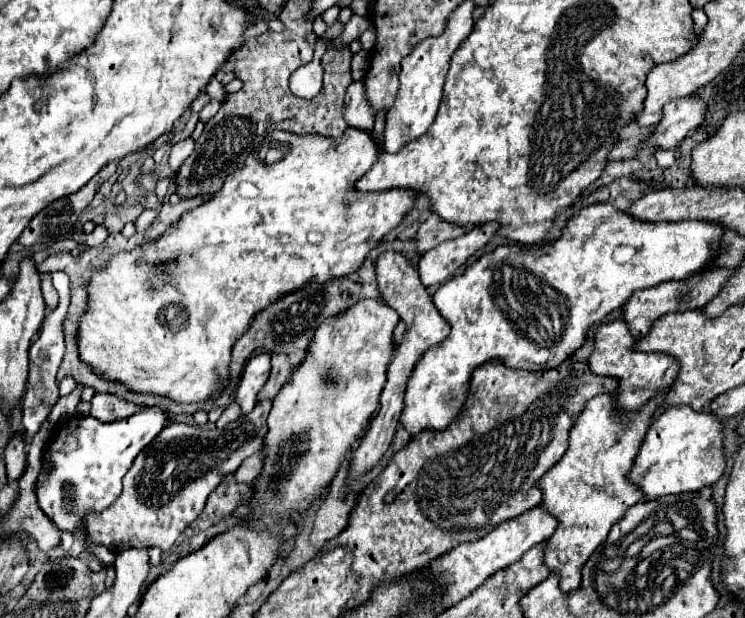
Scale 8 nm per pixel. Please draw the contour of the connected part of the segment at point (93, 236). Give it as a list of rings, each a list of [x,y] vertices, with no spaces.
[[[96,226],[94,232],[90,232],[90,234],[84,234],[84,232],[74,232],[74,234],[72,234],[72,238],[74,238],[76,242],[84,244],[86,248],[94,248],[94,246],[102,244],[102,242],[106,240],[106,236],[108,236],[108,232],[106,232],[104,226]]]

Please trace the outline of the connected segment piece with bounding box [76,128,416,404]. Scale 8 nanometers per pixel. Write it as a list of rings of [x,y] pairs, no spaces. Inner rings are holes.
[[[348,128],[344,136],[340,138],[324,138],[324,136],[296,136],[292,132],[282,132],[274,130],[264,136],[264,140],[258,144],[258,148],[246,158],[246,164],[232,172],[228,178],[224,178],[224,186],[220,192],[216,192],[210,200],[200,204],[194,210],[188,210],[180,216],[180,220],[170,226],[160,238],[154,242],[142,244],[130,252],[120,252],[110,258],[110,262],[92,274],[86,292],[88,292],[88,308],[78,320],[78,330],[76,330],[76,342],[78,342],[78,354],[80,360],[88,366],[98,376],[104,376],[104,380],[120,382],[132,392],[144,392],[144,394],[156,394],[162,398],[170,398],[178,404],[192,404],[192,402],[204,402],[210,396],[214,396],[224,384],[228,384],[228,364],[232,358],[232,344],[250,328],[254,316],[274,304],[278,298],[300,290],[312,282],[328,282],[336,278],[344,278],[352,272],[356,272],[366,254],[378,244],[378,240],[394,230],[402,218],[408,214],[412,208],[412,198],[416,196],[414,192],[406,190],[392,190],[392,192],[376,192],[376,194],[364,194],[354,188],[354,182],[370,170],[378,156],[376,142],[372,140],[370,132]]]

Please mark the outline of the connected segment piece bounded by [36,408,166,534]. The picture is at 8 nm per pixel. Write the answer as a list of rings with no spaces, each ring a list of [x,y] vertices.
[[[140,408],[128,420],[116,420],[116,422],[108,422],[108,424],[104,424],[92,416],[72,416],[68,420],[62,420],[56,428],[58,432],[54,430],[52,440],[46,448],[48,466],[52,468],[52,472],[40,472],[40,476],[38,476],[40,492],[36,492],[36,498],[38,498],[38,506],[42,508],[42,512],[46,512],[46,516],[52,520],[52,524],[58,530],[70,532],[70,534],[80,534],[84,524],[70,524],[70,514],[76,520],[84,520],[84,516],[88,512],[102,512],[104,508],[108,508],[120,496],[122,478],[130,470],[134,458],[142,452],[142,448],[146,448],[162,432],[164,424],[166,424],[166,412],[162,412],[160,408]]]

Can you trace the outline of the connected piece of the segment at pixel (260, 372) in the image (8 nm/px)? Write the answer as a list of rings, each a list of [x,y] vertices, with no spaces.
[[[260,352],[248,360],[248,366],[244,368],[244,374],[242,374],[238,390],[236,390],[236,402],[242,406],[244,414],[252,412],[252,408],[256,406],[256,402],[258,402],[256,396],[268,380],[270,368],[272,366],[270,366],[270,354],[268,352]]]

